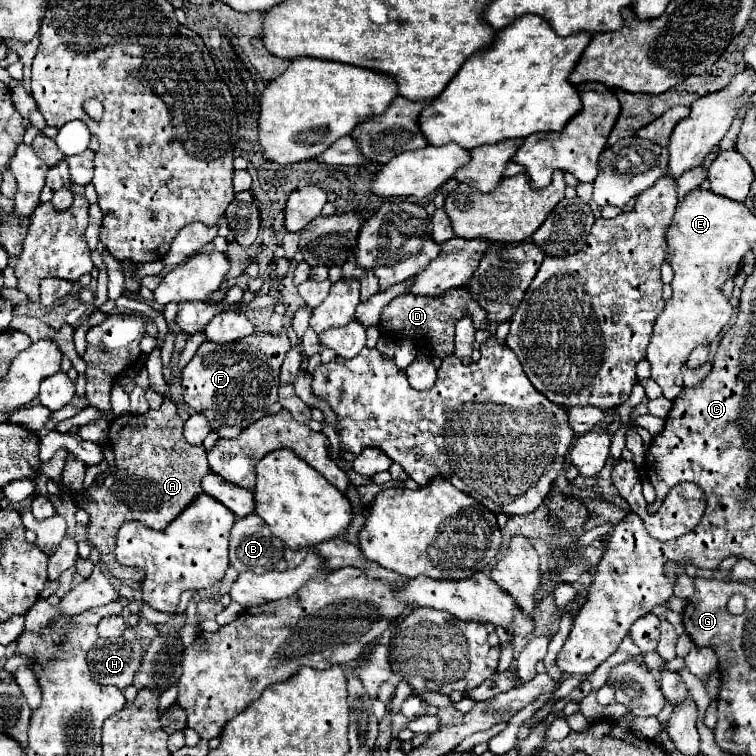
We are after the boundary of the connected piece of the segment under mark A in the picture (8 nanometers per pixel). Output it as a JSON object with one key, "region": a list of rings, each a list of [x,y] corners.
{"region":[[[164,399],[158,411],[148,411],[144,415],[126,413],[124,417],[114,419],[110,431],[120,431],[120,441],[110,443],[116,455],[118,471],[108,475],[102,487],[92,485],[90,491],[78,495],[80,509],[90,513],[88,525],[88,541],[98,549],[100,561],[106,565],[110,575],[118,579],[142,581],[144,573],[140,569],[122,567],[114,559],[116,549],[116,531],[126,521],[144,521],[152,529],[164,529],[184,507],[188,507],[190,499],[200,495],[200,481],[210,473],[206,461],[206,449],[202,445],[186,443],[182,435],[184,421],[178,417],[176,405]]]}

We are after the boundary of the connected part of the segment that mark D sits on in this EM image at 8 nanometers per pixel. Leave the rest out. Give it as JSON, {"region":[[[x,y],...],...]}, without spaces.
{"region":[[[466,287],[448,289],[438,297],[408,293],[408,295],[396,297],[390,305],[386,305],[382,309],[378,329],[380,329],[380,333],[384,333],[388,337],[392,337],[392,333],[394,333],[400,339],[414,339],[418,349],[428,349],[430,357],[444,359],[444,357],[454,353],[454,345],[452,345],[454,325],[462,317],[472,317],[474,327],[480,331],[490,329],[490,325],[486,323],[486,311],[476,303],[476,299],[470,295],[470,291]]]}

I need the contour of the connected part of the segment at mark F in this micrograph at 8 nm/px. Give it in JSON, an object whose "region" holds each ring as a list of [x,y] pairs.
{"region":[[[256,333],[250,337],[244,337],[236,343],[212,343],[204,341],[196,355],[190,359],[190,363],[182,369],[182,401],[188,405],[188,409],[196,413],[204,413],[212,425],[212,431],[216,431],[220,437],[238,437],[240,431],[244,431],[248,425],[256,423],[268,413],[268,407],[278,401],[278,385],[280,385],[280,365],[284,361],[284,355],[292,349],[290,339],[282,335],[270,335],[270,333]]]}

